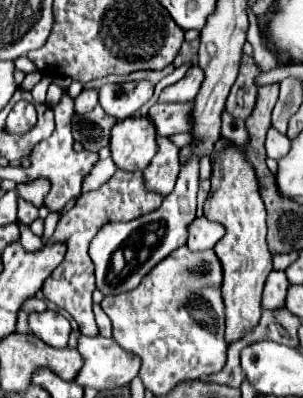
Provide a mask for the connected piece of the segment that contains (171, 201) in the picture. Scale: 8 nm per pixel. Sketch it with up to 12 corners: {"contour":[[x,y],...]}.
{"contour":[[198,161],[162,205],[106,223],[90,243],[96,287],[126,293],[188,241]]}

